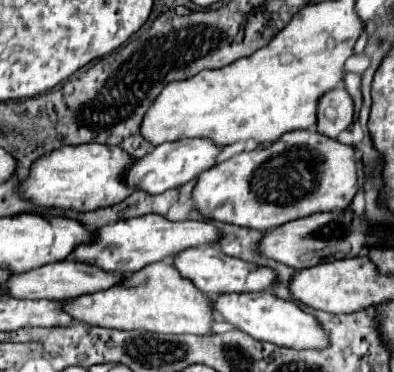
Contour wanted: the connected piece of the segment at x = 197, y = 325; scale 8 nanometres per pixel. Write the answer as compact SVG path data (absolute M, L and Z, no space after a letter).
M164 262L144 266L144 270L124 276L120 286L110 286L84 298L70 298L64 302L64 312L88 326L116 328L116 330L148 330L162 334L208 334L212 324L210 298L202 294L190 280L182 278L178 270Z

